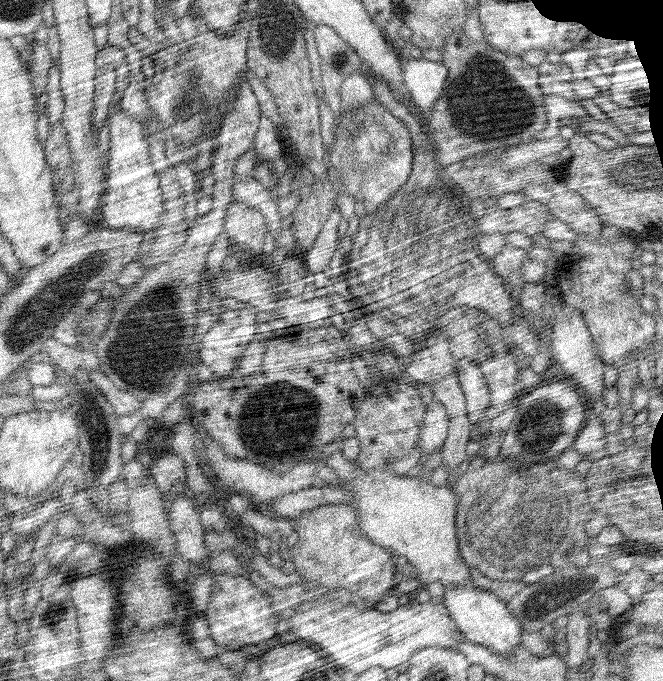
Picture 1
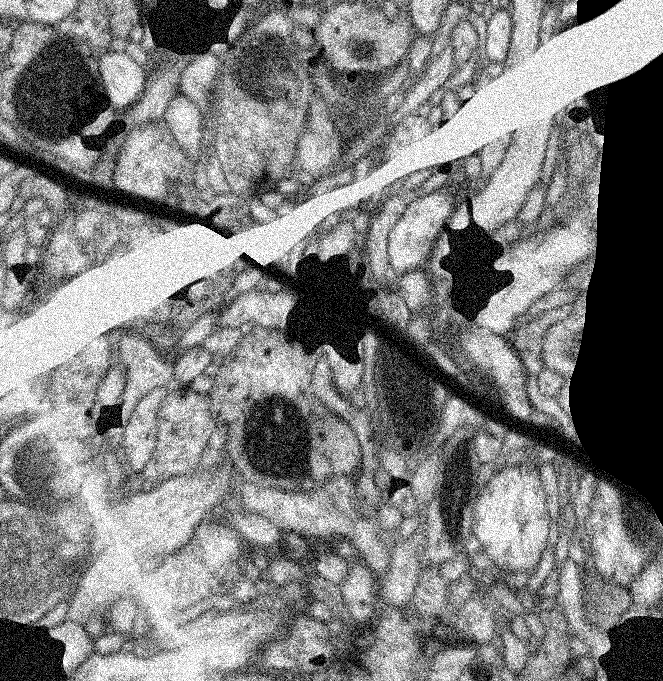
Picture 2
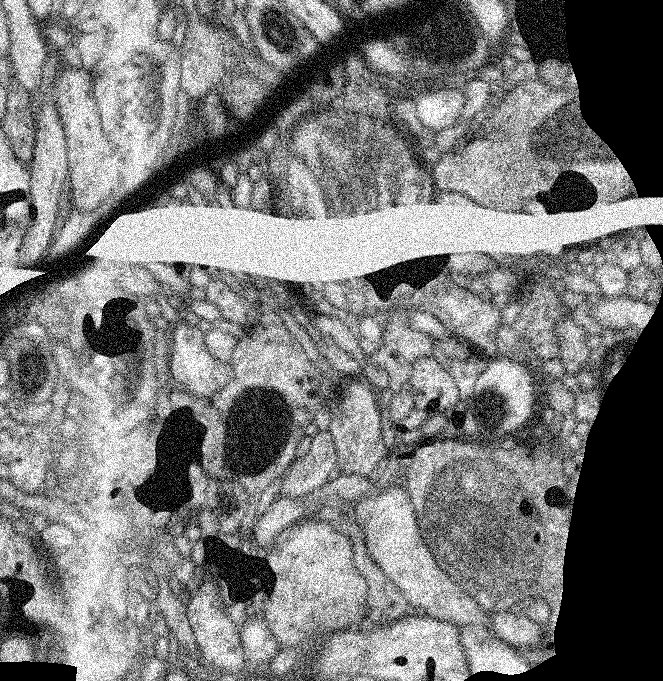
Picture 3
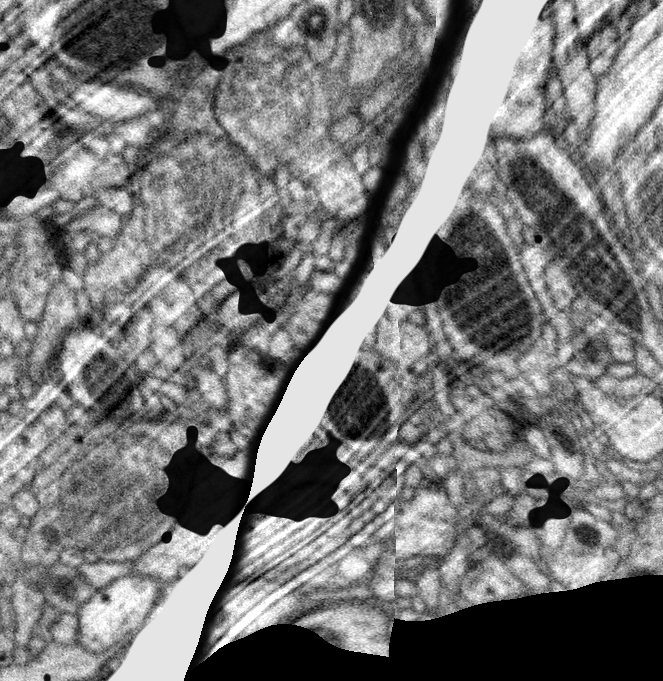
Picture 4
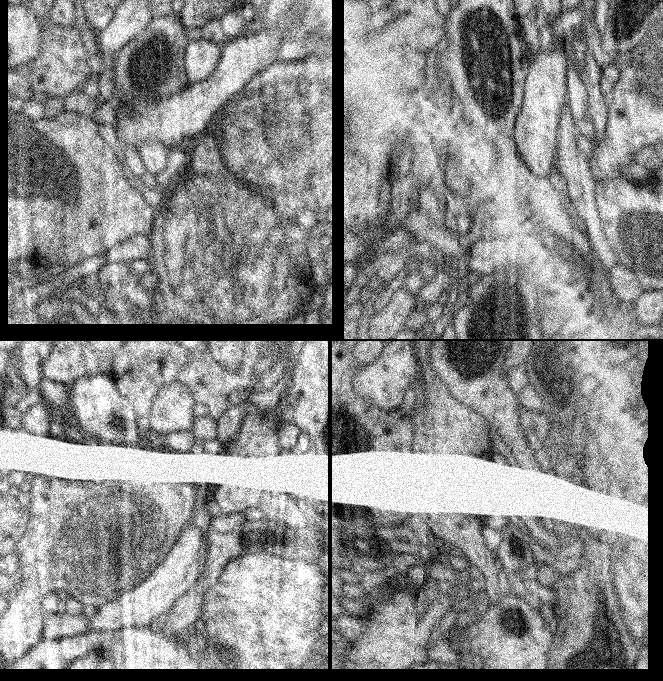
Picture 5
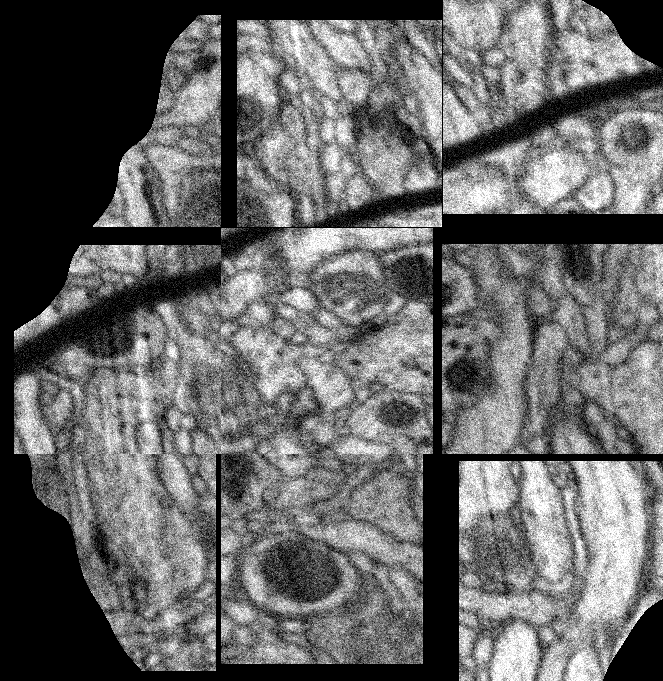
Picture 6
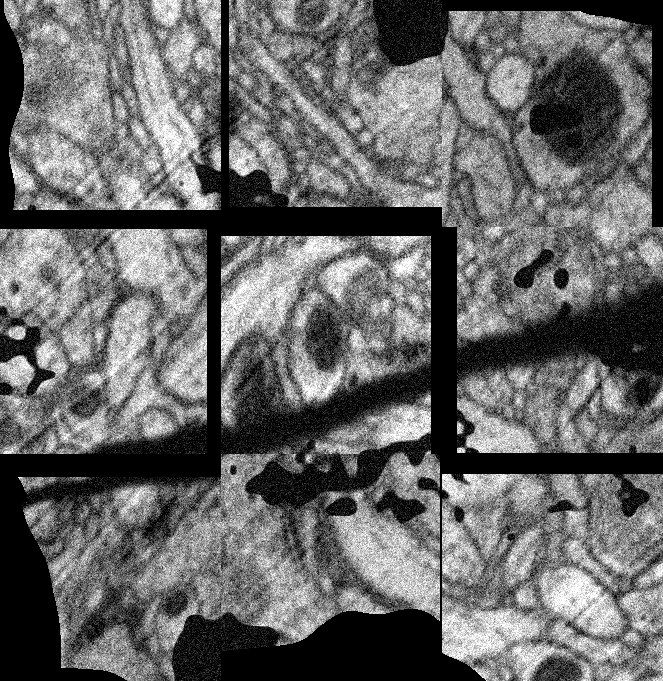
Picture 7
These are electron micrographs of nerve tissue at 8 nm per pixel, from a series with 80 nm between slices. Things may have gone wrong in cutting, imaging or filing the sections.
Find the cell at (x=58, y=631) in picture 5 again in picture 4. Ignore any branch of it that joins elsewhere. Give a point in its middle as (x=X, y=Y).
(x=100, y=575)

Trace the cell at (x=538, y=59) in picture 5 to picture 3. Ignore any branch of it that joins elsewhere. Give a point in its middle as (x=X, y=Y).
(x=96, y=171)

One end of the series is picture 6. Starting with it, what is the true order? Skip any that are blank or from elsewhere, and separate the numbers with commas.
6, 7, 2, 1, 4, 3, 5

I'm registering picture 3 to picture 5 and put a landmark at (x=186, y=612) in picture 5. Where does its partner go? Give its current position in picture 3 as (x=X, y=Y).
(x=384, y=600)

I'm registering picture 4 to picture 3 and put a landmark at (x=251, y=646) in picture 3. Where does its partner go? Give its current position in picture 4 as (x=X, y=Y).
(x=360, y=575)

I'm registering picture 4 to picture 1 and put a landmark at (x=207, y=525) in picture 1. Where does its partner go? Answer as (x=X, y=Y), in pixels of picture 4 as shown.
(x=437, y=451)

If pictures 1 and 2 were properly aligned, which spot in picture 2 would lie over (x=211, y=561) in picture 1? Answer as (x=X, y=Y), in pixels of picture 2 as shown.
(x=333, y=610)

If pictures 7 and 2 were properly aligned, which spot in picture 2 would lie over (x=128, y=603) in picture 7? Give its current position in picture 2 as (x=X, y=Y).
(x=533, y=661)

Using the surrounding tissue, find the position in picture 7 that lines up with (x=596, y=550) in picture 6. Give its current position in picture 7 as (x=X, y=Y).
(x=416, y=558)

